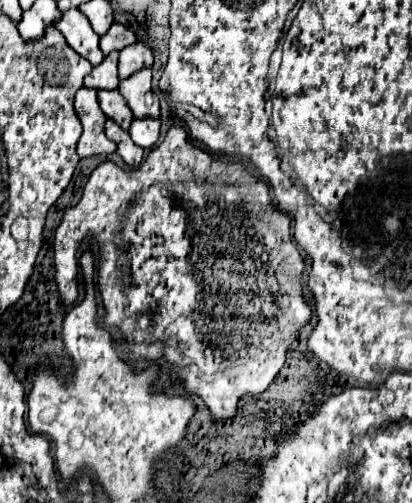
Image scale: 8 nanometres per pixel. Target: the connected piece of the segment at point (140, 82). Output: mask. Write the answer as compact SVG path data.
M143 68L119 82L119 92L125 94L135 118L159 118L159 98L151 90L151 68Z

